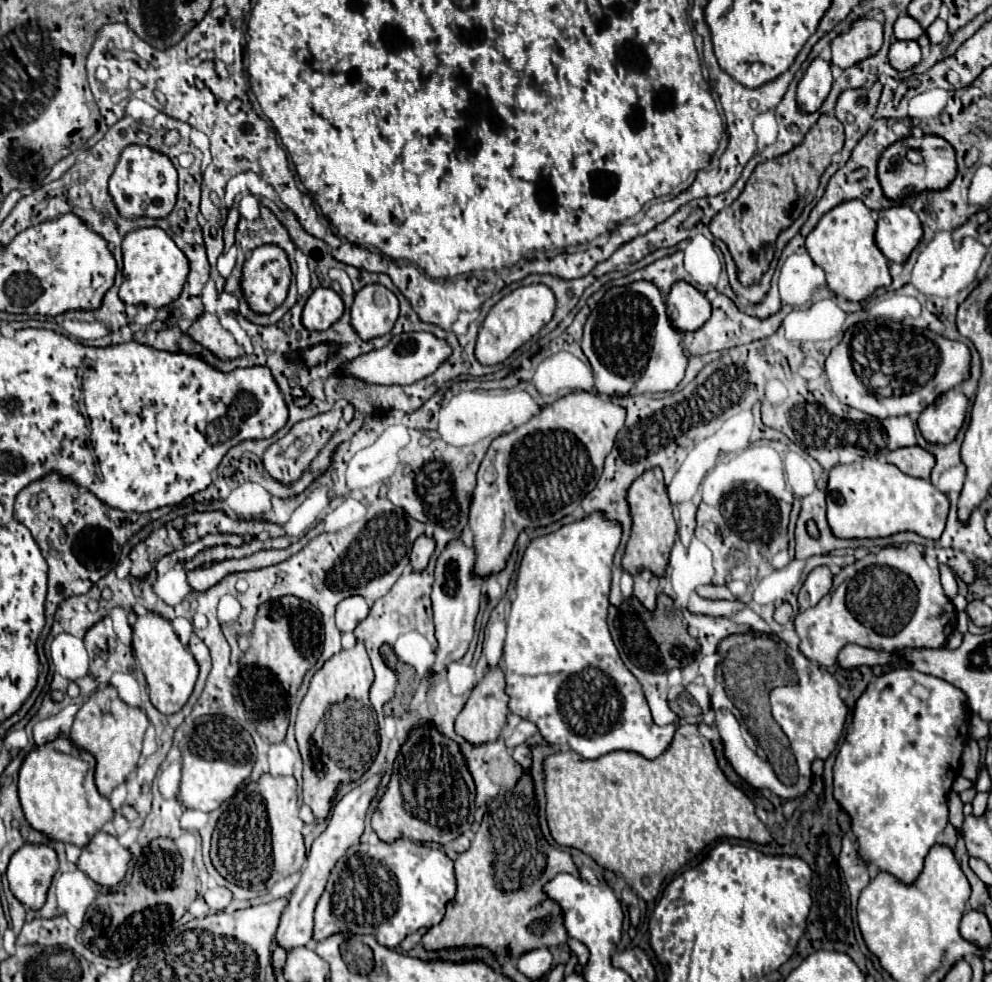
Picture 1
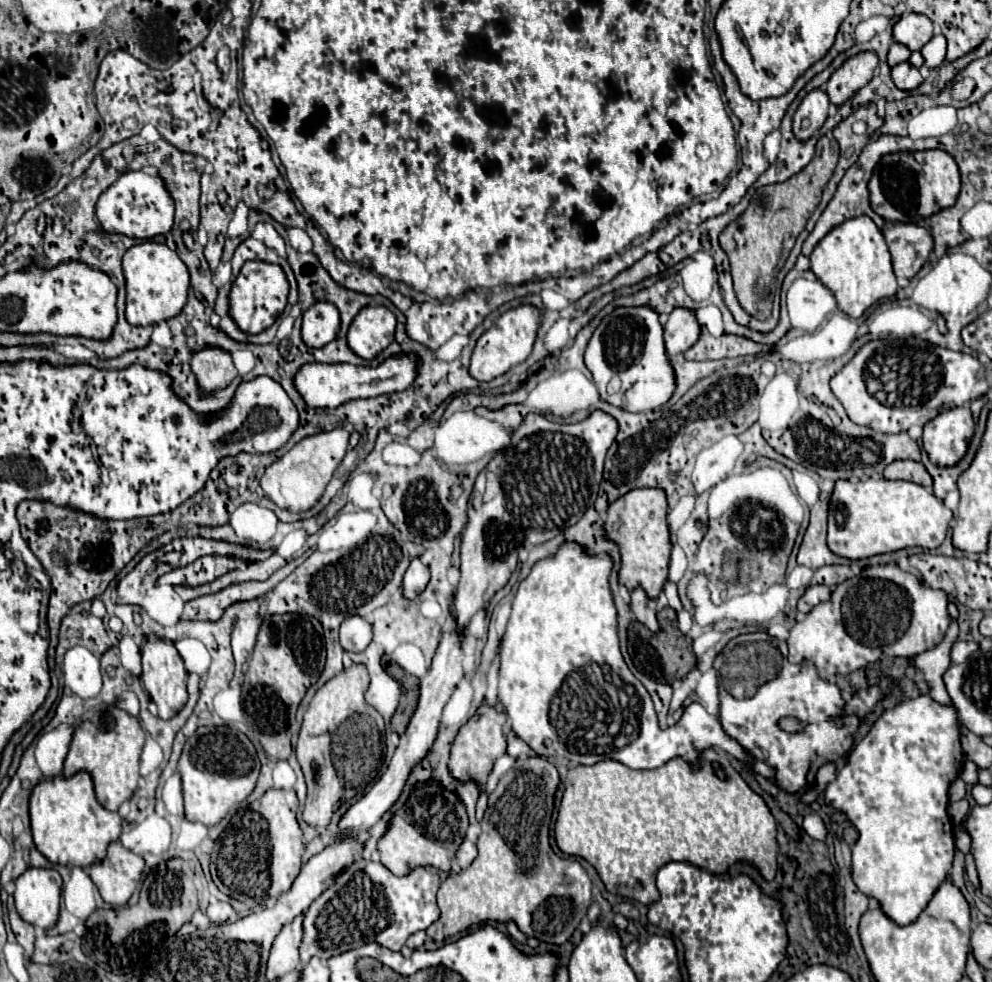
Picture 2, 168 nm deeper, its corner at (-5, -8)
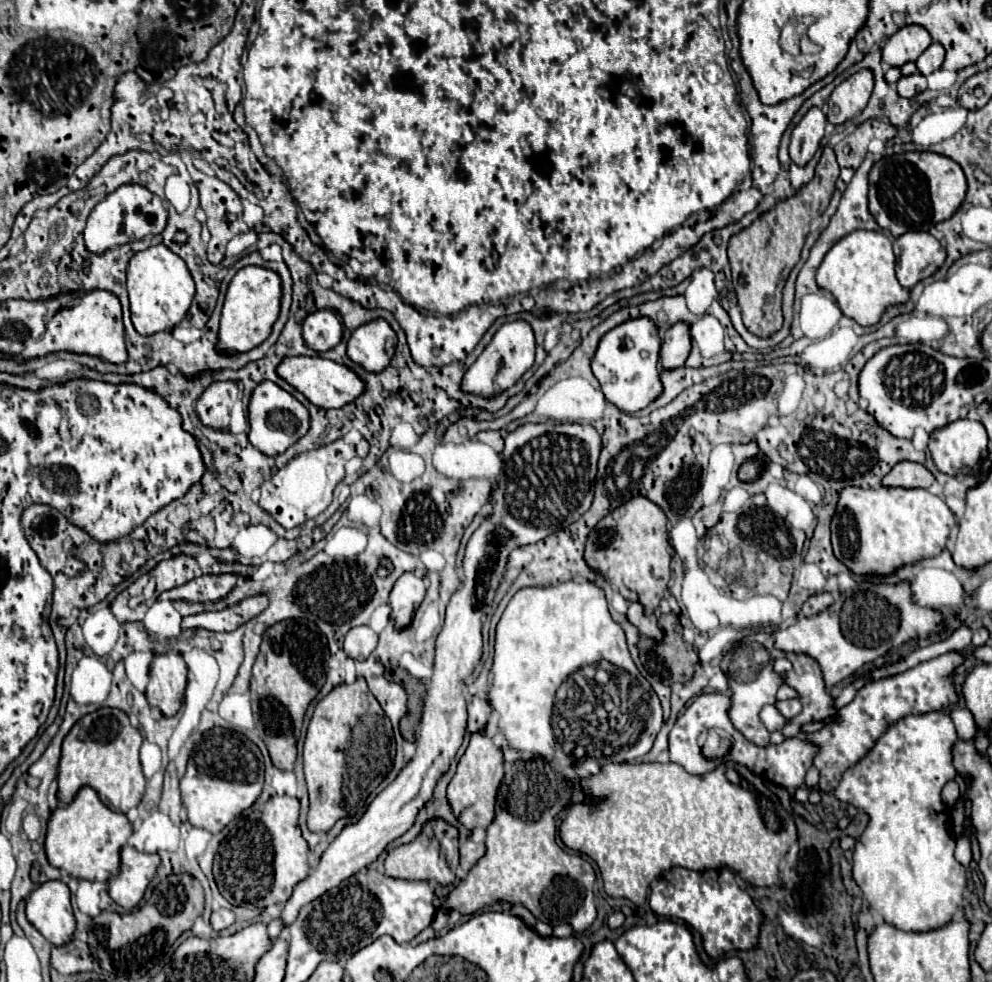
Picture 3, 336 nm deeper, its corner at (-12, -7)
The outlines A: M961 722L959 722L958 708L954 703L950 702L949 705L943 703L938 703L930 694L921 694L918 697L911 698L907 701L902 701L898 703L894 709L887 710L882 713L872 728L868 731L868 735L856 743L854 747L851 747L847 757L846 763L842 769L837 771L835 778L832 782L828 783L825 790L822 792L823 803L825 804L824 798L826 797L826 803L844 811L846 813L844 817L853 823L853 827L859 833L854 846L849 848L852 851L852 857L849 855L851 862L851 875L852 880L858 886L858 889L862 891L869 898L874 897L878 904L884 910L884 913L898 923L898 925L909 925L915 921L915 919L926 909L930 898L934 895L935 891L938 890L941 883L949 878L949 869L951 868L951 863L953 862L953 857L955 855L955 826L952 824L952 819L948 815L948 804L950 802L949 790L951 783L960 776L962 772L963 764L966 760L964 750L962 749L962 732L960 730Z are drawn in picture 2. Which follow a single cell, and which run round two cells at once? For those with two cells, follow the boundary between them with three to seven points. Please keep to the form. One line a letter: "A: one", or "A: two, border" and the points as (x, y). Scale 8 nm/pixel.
A: one

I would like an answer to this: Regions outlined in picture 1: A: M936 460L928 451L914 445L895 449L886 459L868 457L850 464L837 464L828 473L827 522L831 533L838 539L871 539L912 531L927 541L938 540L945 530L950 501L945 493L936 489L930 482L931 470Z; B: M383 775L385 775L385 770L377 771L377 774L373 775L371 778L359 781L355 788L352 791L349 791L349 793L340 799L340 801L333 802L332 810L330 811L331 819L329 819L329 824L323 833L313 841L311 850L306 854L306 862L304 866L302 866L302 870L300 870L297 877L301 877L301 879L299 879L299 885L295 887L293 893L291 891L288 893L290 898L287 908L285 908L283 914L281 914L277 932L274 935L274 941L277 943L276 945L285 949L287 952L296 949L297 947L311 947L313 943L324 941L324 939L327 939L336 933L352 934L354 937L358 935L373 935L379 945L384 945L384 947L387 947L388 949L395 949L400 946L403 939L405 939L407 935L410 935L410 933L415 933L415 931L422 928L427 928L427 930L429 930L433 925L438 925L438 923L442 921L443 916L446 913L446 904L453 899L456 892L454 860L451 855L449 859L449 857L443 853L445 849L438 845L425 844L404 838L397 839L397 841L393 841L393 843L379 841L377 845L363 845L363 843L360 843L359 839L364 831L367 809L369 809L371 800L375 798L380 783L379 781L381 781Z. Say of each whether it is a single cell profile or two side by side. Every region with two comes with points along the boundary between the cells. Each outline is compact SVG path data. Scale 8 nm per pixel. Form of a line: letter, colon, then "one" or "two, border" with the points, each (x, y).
A: two, border (885, 459), (910, 476), (929, 480)
B: two, border (359, 843), (353, 844), (336, 861), (328, 874), (314, 907), (311, 935), (313, 942)

